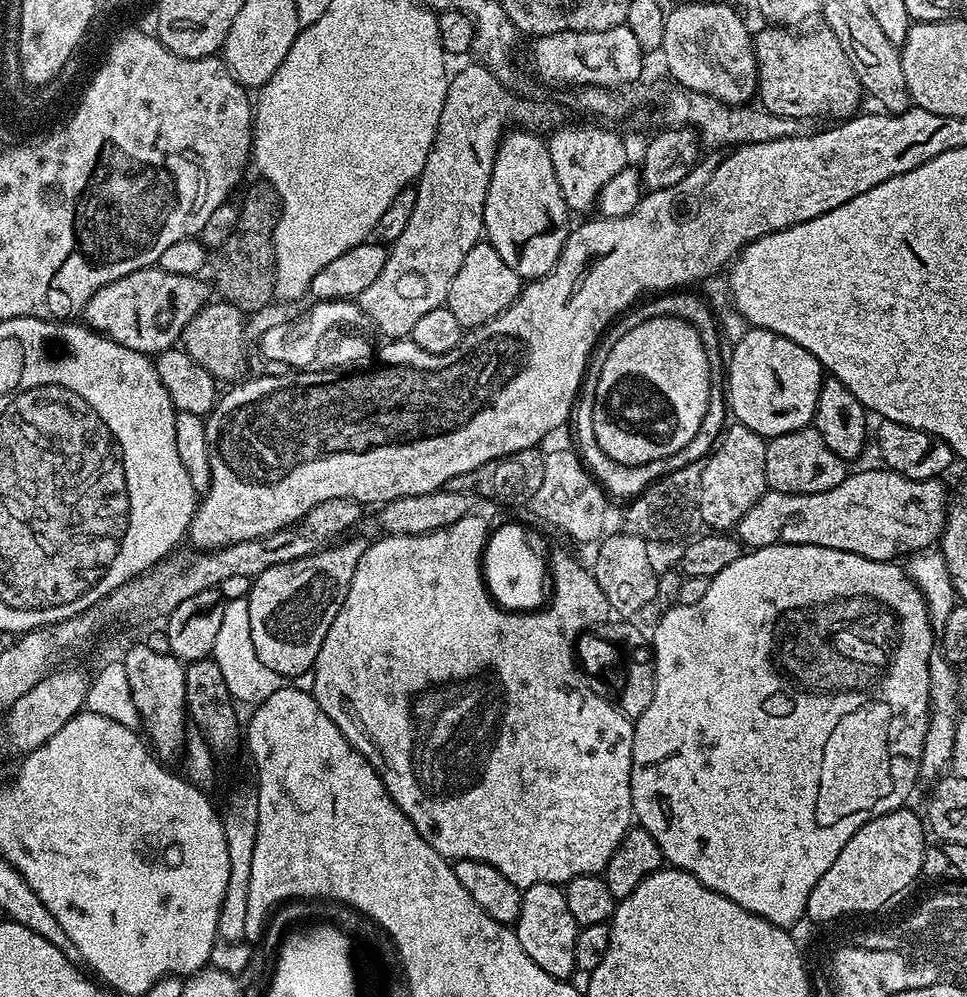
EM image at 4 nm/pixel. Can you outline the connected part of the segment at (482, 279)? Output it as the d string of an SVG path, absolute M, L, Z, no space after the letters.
M479 242L470 250L470 254L466 254L458 274L454 274L446 306L454 314L454 318L458 318L461 328L471 330L503 314L520 297L521 287L520 276L514 274L514 270L510 270L506 262L502 262L498 250L494 250L492 244Z

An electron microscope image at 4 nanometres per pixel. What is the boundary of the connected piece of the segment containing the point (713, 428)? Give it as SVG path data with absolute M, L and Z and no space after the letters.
M585 378L580 382L580 390L574 405L574 424L576 420L576 440L580 443L578 447L578 455L584 461L589 472L596 478L596 483L604 489L609 497L626 496L625 498L635 498L645 489L651 486L657 479L670 474L681 468L682 461L696 461L701 458L702 453L707 454L712 451L714 445L719 441L725 427L726 419L730 409L726 399L726 384L723 379L713 379L710 386L710 402L706 406L706 418L702 418L702 426L698 430L694 443L687 444L684 449L675 456L667 456L661 460L654 462L646 462L638 466L626 466L614 462L614 458L610 458L610 454L606 454L602 450L602 446L598 446L598 442L594 438L594 426L592 425L592 398L594 395L594 384L591 379Z

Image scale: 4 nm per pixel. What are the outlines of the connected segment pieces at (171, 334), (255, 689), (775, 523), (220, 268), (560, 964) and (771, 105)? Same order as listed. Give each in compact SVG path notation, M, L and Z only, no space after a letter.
M159 266L139 268L98 289L90 298L90 302L86 302L82 320L92 331L99 332L101 336L108 336L130 350L145 354L159 354L179 341L190 318L194 318L194 314L198 314L198 310L202 310L205 304L209 303L208 288L210 292L209 281L207 284L200 276L170 274Z
M246 598L226 600L223 608L221 629L211 658L218 664L222 677L233 699L244 702L247 706L261 704L266 698L279 695L286 686L286 678L263 665L254 651L253 638L250 636L249 604Z
M877 466L865 472L853 471L845 480L838 482L834 490L822 490L818 494L782 494L769 490L762 498L758 498L758 502L754 502L754 506L750 506L750 510L746 510L746 514L742 514L736 523L734 535L748 550L775 544L801 544L892 562L897 559L899 552L931 549L943 536L950 507L950 492L944 489L944 482L940 478L911 480L883 466Z
M267 182L259 183L250 185L244 192L244 201L239 201L238 226L234 226L233 236L223 241L224 253L216 264L216 284L214 280L215 291L216 288L220 291L219 299L234 305L245 314L262 311L276 296L276 255L272 235L276 229L276 222L280 219L280 196L274 190L274 186L270 186Z
M535 884L523 889L514 931L518 942L522 942L522 950L555 980L568 980L576 972L574 946L578 925L574 922L574 914L570 914L570 906L566 906L561 885Z
M764 26L760 33L755 33L759 107L765 112L773 112L788 120L801 122L807 122L811 116L829 116L832 119L829 121L843 122L857 115L861 111L860 96L863 97L865 91L835 34L825 26L819 26L813 32L804 32L801 36L795 36L792 32L795 31L784 26Z

